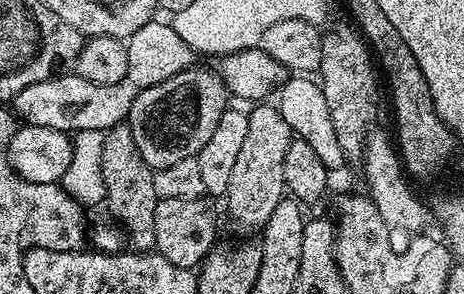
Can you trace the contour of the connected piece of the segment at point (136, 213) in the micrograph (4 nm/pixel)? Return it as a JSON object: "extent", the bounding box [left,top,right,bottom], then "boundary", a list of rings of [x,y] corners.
{"extent":[103,124,158,252],"boundary":[[[129,124],[114,126],[110,130],[103,133],[103,180],[106,189],[106,198],[104,201],[105,208],[110,209],[110,214],[115,223],[124,231],[125,237],[128,239],[135,251],[150,252],[154,250],[154,225],[156,224],[156,204],[158,197],[156,196],[156,184],[154,183],[154,171],[144,160],[144,156],[140,156],[140,148],[136,148],[136,140],[132,136],[132,128]]]}

